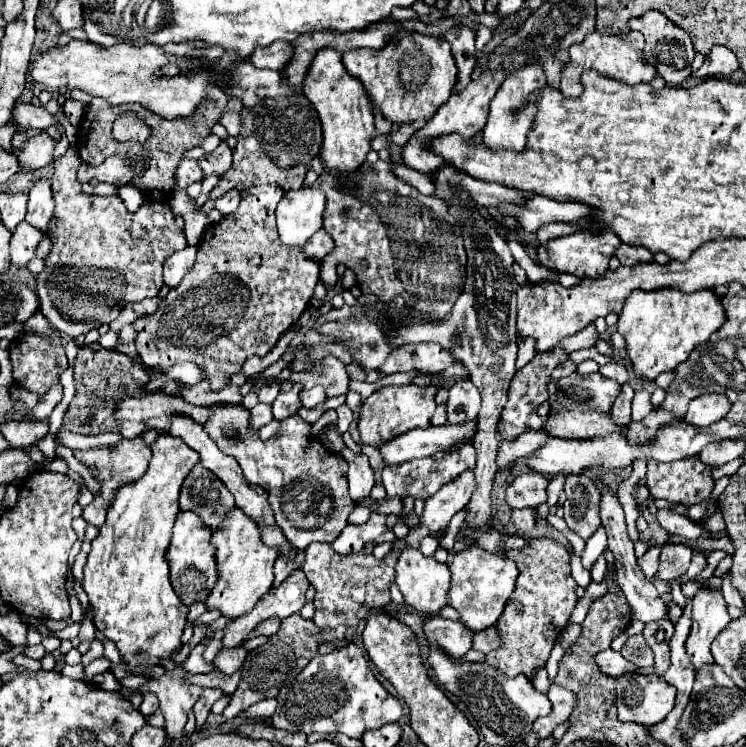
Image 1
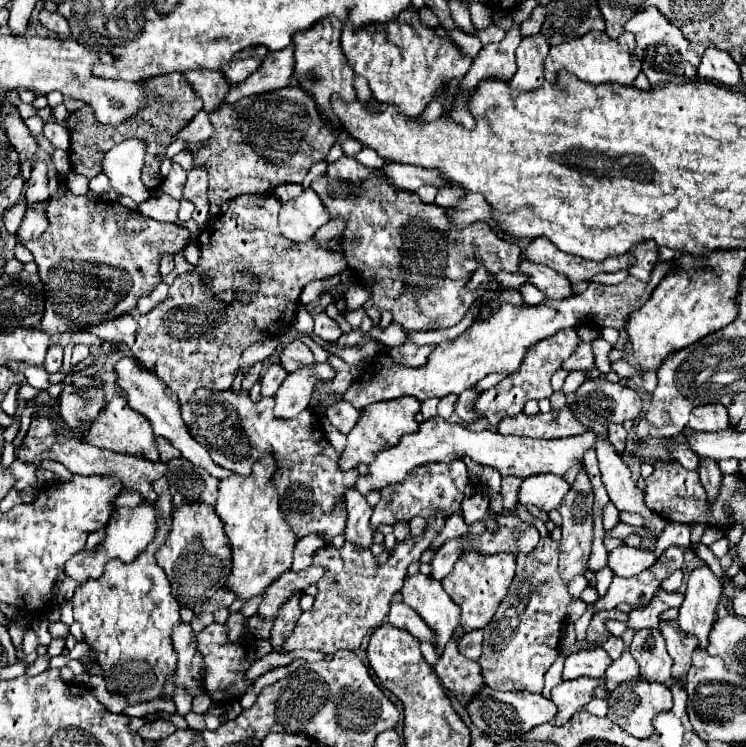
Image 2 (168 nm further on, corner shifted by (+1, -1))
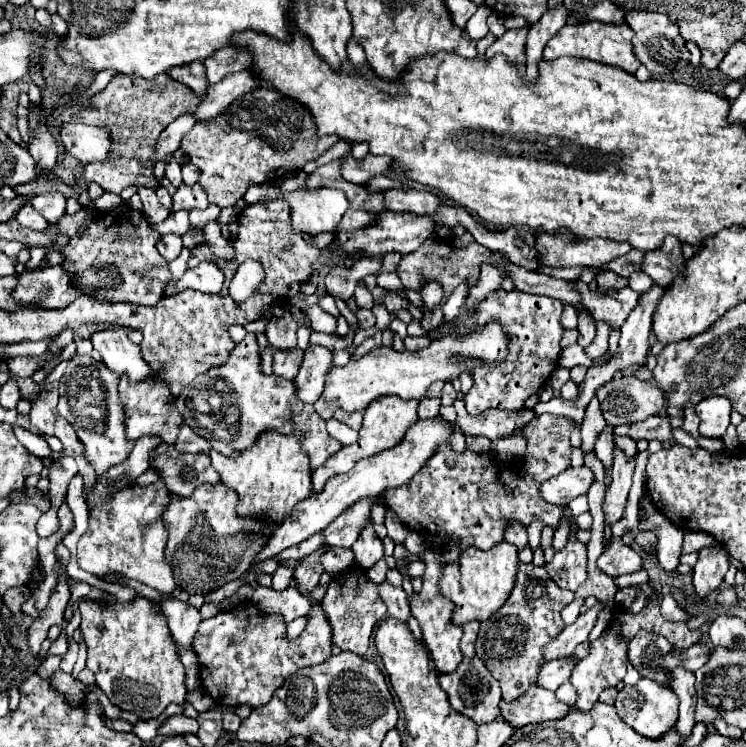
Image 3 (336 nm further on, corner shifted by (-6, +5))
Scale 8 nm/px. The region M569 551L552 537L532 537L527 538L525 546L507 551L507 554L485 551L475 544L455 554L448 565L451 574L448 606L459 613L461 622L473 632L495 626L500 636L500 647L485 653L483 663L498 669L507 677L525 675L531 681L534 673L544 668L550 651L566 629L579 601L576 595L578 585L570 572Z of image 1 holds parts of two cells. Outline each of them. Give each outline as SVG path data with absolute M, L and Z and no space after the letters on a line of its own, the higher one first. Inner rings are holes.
M552 537L527 538L525 546L507 551L518 568L514 591L507 599L502 615L495 623L500 647L485 653L483 663L498 669L507 677L525 675L533 680L534 673L544 668L550 651L566 629L571 613L579 601L578 587L571 575L569 549Z
M473 544L456 553L448 568L451 574L448 606L459 613L461 622L473 632L495 626L519 575L512 559L507 554L485 551Z

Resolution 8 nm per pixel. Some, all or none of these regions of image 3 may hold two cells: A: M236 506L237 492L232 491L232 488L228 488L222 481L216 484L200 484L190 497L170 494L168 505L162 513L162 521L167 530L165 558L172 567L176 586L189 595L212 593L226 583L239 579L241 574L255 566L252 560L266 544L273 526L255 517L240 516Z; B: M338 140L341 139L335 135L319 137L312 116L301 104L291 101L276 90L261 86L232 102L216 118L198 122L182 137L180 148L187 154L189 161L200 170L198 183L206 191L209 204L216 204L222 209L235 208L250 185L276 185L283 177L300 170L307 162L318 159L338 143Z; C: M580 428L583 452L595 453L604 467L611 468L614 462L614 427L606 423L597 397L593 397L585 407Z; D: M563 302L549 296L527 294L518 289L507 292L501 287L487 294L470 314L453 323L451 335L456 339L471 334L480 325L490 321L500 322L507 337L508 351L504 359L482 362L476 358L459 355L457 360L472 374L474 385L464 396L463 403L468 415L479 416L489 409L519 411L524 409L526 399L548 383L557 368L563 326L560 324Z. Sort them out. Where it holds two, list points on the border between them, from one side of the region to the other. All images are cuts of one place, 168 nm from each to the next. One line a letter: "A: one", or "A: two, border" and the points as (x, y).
A: one
B: one
C: two, border (606, 423), (595, 439), (594, 452)
D: one

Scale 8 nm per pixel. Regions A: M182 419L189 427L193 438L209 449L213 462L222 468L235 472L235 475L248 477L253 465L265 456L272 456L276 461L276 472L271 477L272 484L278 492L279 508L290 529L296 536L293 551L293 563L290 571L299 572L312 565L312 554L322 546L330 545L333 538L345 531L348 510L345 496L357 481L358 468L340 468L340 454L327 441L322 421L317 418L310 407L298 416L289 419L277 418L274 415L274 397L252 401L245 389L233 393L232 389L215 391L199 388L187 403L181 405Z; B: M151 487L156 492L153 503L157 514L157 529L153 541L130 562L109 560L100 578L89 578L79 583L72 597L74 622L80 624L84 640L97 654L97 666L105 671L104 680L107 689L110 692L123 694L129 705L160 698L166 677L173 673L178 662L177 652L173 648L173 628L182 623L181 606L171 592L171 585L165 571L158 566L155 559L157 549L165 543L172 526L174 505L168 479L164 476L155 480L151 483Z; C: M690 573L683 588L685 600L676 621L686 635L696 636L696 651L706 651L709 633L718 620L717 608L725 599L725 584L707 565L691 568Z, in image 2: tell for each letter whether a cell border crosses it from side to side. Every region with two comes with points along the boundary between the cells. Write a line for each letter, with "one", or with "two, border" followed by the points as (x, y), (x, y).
A: two, border (296, 540), (305, 535), (317, 534), (324, 540), (325, 544)
B: one
C: one

